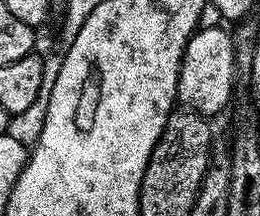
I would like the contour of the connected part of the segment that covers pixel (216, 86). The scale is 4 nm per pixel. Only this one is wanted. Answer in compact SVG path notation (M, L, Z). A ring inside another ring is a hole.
M201 27L189 38L185 54L179 67L177 101L186 109L212 115L217 113L233 97L233 77L238 76L233 50L233 35L225 29L205 29Z

